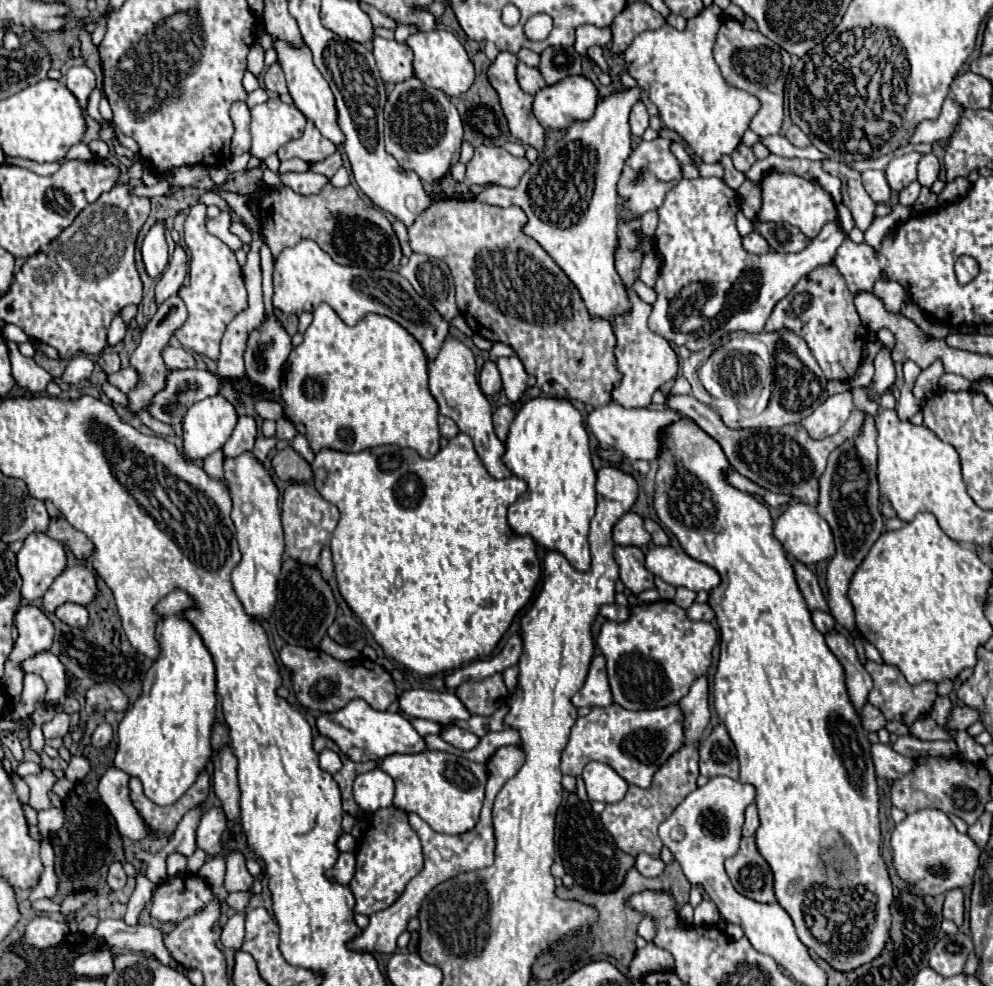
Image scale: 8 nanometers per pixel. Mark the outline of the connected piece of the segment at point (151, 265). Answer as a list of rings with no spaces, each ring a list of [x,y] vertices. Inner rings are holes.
[[[164,222],[150,228],[142,244],[142,260],[150,278],[158,278],[168,264],[168,246],[164,238]]]

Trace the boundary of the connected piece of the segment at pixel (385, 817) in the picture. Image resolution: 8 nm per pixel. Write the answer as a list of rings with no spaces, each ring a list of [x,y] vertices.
[[[394,806],[372,812],[370,826],[356,850],[356,874],[350,882],[350,890],[356,898],[354,912],[372,916],[374,912],[392,906],[404,892],[406,884],[414,876],[418,876],[422,864],[424,864],[422,844],[408,824],[408,814]]]

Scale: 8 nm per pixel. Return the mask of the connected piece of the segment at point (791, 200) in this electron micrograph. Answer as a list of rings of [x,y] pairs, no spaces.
[[[770,172],[762,178],[762,208],[758,212],[760,222],[786,222],[798,226],[808,238],[818,236],[818,232],[836,216],[836,206],[828,192],[820,188],[820,184],[806,180],[796,174]]]

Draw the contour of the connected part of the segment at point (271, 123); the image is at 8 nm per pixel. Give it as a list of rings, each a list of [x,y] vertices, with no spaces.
[[[270,96],[252,110],[252,156],[264,160],[276,154],[280,146],[302,136],[306,118],[296,106],[284,104],[278,96]]]

